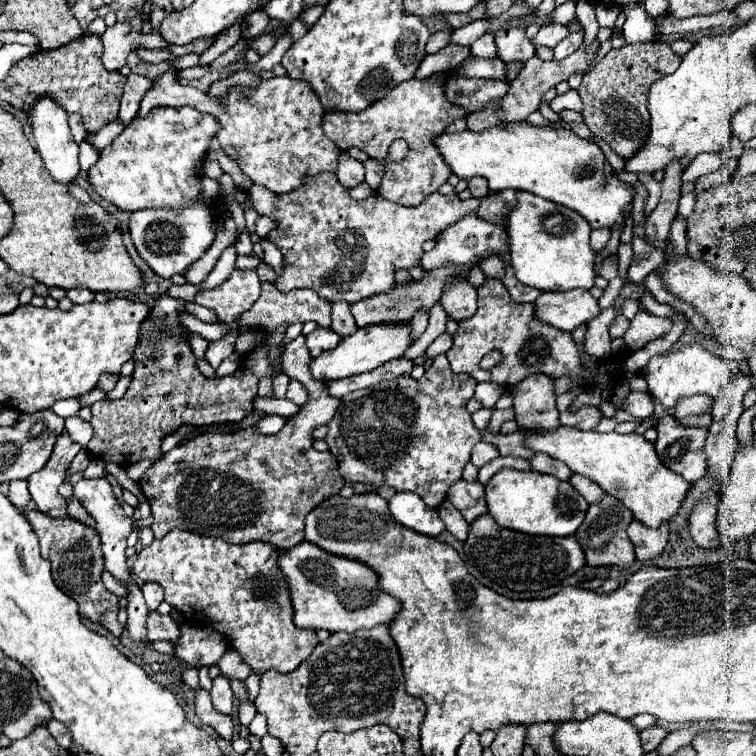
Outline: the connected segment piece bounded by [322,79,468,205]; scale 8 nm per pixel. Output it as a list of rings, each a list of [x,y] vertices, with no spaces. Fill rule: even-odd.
[[[416,79],[400,83],[384,99],[360,113],[326,113],[322,127],[342,151],[358,147],[366,151],[370,159],[386,163],[386,175],[382,175],[378,195],[398,205],[418,205],[424,197],[438,191],[438,187],[450,177],[444,159],[432,145],[432,137],[444,133],[444,129],[460,117],[468,117],[468,113],[444,97],[444,85],[440,81],[430,83],[428,79]],[[396,139],[404,139],[408,143],[408,155],[402,161],[388,161],[388,149]]]

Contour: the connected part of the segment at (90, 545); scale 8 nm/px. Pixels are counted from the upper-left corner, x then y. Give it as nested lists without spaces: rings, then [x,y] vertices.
[[[22,509],[22,515],[32,523],[34,533],[40,539],[40,547],[42,547],[42,557],[48,559],[52,563],[52,577],[56,581],[56,585],[70,595],[72,599],[76,599],[78,607],[80,607],[80,615],[104,625],[114,637],[120,637],[124,631],[124,625],[118,623],[116,615],[118,615],[118,597],[110,591],[106,591],[104,583],[102,583],[102,571],[104,571],[104,555],[100,549],[100,539],[98,533],[84,525],[78,523],[72,517],[46,517],[36,509]]]

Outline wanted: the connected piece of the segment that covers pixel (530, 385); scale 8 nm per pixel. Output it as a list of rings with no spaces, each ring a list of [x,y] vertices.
[[[548,375],[526,377],[512,389],[516,423],[522,431],[554,431],[560,427],[554,379]]]

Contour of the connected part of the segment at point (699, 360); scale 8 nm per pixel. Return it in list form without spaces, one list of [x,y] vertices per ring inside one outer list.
[[[678,345],[674,353],[662,353],[652,357],[642,375],[648,381],[648,389],[654,399],[658,399],[664,407],[676,407],[678,399],[688,395],[708,395],[716,399],[722,389],[736,379],[736,369],[736,361],[724,359],[722,355],[714,355],[702,345]]]

